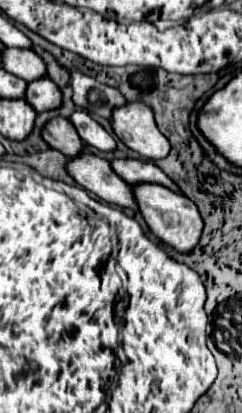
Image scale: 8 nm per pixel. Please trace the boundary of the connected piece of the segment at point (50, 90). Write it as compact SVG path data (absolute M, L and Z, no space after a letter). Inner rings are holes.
M37 78L27 84L25 100L35 108L35 112L47 112L61 106L61 92L49 78Z

